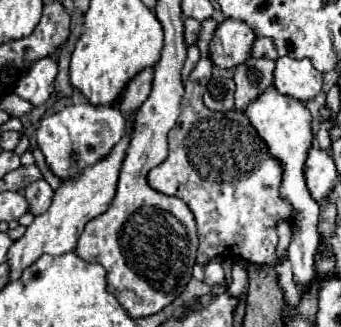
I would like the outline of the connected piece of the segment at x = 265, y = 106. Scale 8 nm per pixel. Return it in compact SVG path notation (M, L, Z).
M268 88L258 100L254 100L246 112L250 124L256 128L260 138L266 142L270 154L280 162L282 166L282 184L280 184L280 198L286 200L292 206L292 242L288 248L288 260L294 270L294 280L300 288L308 286L314 278L314 256L320 246L320 234L318 234L318 202L310 196L306 188L304 178L304 164L308 150L312 146L312 128L310 128L310 112L304 104L298 104L298 100L290 100L290 96L282 96L276 92L276 88Z

